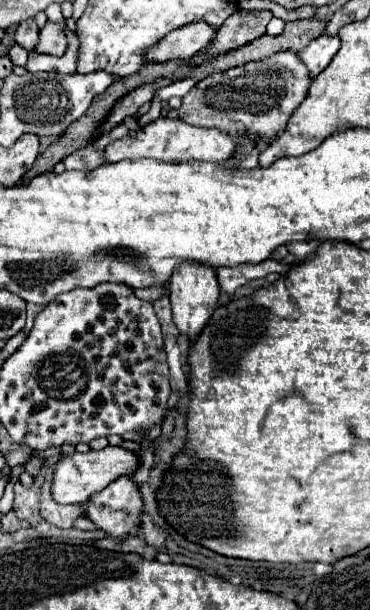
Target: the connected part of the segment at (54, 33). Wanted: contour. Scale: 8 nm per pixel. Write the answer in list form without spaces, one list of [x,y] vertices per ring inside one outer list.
[[[46,21],[46,25],[40,31],[40,43],[34,51],[48,53],[48,55],[62,55],[68,47],[68,39],[64,33],[64,27],[52,21]]]

